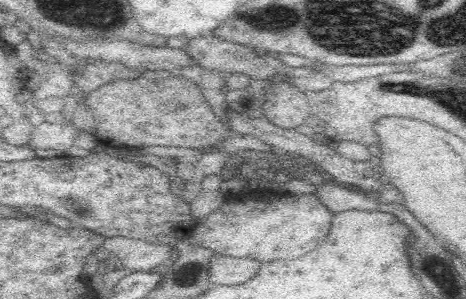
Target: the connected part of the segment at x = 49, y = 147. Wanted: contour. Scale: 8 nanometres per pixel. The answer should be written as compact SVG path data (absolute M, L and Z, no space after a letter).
M40 124L32 134L32 142L26 144L27 148L38 151L40 154L59 154L74 146L76 130L66 124Z

